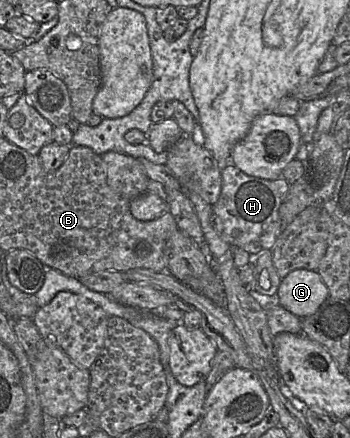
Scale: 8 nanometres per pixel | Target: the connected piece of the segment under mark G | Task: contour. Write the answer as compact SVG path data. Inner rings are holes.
M296 269L281 279L276 296L279 305L302 319L318 310L329 290L317 271Z

